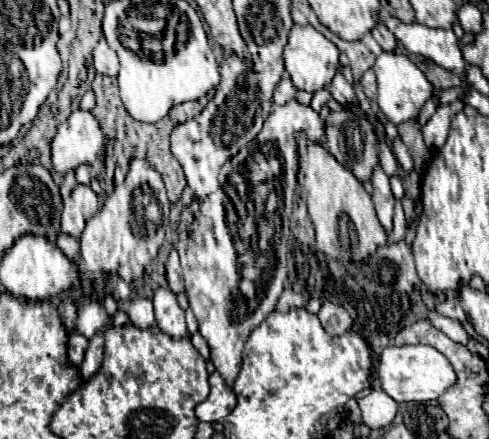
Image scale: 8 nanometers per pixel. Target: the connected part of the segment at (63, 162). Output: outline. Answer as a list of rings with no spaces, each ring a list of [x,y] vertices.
[[[74,111],[52,139],[52,167],[56,173],[66,175],[82,163],[94,163],[104,149],[104,135],[98,121],[88,111]]]

